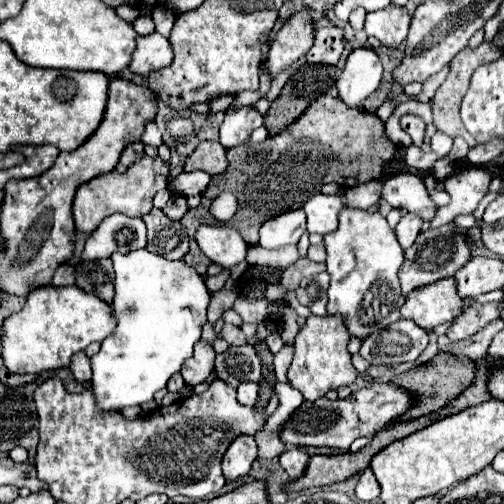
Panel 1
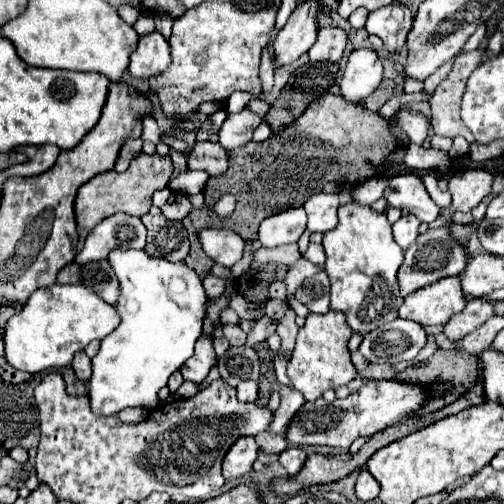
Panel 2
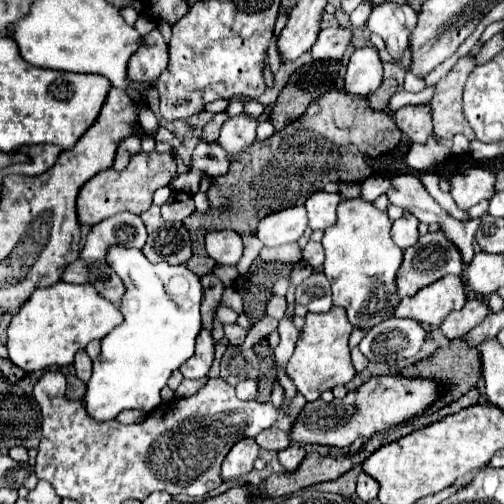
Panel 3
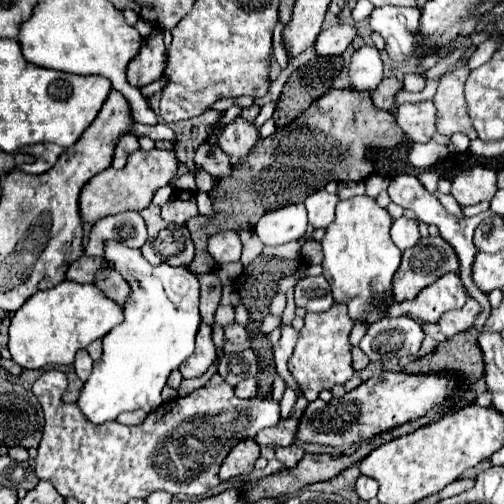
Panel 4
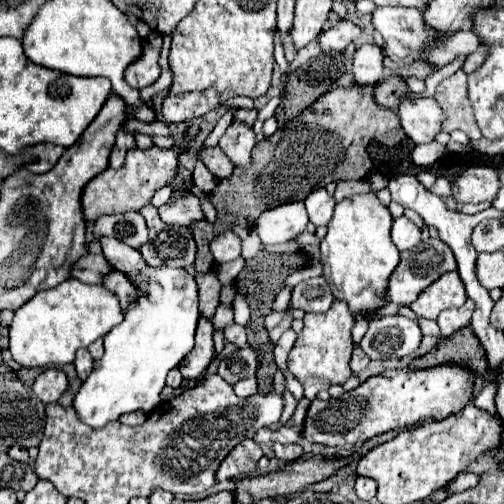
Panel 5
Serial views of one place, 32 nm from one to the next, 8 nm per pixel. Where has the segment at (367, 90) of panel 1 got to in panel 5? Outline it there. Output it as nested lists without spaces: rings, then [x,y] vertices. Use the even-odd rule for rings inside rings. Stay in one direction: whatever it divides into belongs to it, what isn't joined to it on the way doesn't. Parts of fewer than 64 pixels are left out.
[[[364,44],[354,54],[352,64],[354,84],[376,86],[382,78],[382,50],[374,44]]]

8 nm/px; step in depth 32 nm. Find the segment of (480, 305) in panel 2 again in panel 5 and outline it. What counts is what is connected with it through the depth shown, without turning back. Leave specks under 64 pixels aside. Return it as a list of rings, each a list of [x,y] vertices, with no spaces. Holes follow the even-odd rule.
[[[466,300],[466,304],[462,308],[450,308],[446,312],[442,312],[438,316],[438,326],[444,338],[452,336],[454,332],[458,332],[460,328],[468,326],[472,320],[472,312],[476,310],[476,304],[472,300]]]

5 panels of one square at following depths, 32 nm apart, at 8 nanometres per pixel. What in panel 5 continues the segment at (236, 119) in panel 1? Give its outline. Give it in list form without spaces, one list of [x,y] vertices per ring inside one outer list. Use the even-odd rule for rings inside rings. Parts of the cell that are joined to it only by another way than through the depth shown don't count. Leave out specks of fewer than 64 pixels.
[[[232,122],[224,136],[220,138],[218,146],[224,150],[224,154],[236,164],[236,166],[248,166],[250,164],[250,152],[256,144],[256,134],[248,124],[236,124]]]

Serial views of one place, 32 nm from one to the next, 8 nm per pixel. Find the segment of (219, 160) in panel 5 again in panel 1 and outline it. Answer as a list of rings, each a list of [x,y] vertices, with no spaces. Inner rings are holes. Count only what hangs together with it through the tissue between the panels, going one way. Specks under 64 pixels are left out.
[[[200,142],[196,150],[186,158],[184,172],[202,170],[212,176],[222,174],[226,170],[226,148],[220,142]]]

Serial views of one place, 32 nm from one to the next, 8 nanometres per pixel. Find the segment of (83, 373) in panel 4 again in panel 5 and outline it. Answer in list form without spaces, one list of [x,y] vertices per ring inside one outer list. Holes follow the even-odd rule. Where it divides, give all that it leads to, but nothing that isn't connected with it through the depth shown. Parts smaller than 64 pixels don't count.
[[[80,348],[80,352],[76,352],[76,360],[74,360],[74,366],[76,366],[76,372],[78,372],[78,378],[80,380],[86,380],[92,372],[92,366],[94,366],[94,360],[90,356],[88,350]]]

